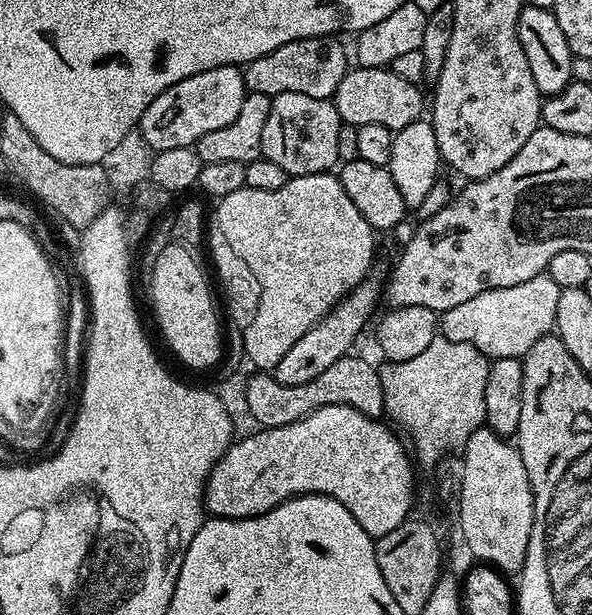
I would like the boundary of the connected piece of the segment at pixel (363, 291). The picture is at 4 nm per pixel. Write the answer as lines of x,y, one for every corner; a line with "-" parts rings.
367,278
355,286
315,327
307,330
307,334
303,334
303,338
299,338
299,342
295,342
295,346
283,354
283,358
279,358
271,370
274,378
287,386
303,386
303,382
311,382
311,378
323,374
331,362
339,362
339,358
346,356
352,349
357,336
366,331
365,323
377,304
377,296
379,300
379,284
373,278

